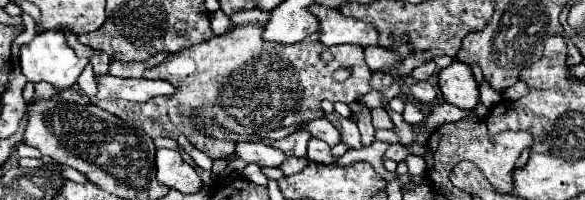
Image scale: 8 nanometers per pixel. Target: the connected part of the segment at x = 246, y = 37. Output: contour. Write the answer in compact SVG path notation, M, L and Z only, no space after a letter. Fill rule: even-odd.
M246 24L246 26L236 26L234 30L222 34L222 36L214 36L212 40L208 40L206 44L196 44L194 48L176 52L176 54L168 54L168 58L154 66L154 68L146 68L142 78L150 78L150 80L166 80L170 82L176 92L172 96L158 96L158 98L150 98L146 104L122 104L122 106L114 106L112 102L96 102L100 108L104 108L106 112L112 112L114 116L118 116L120 120L132 124L134 128L142 128L150 138L178 138L180 134L184 134L198 150L202 150L204 154L208 154L212 160L226 160L228 154L224 156L224 146L228 142L224 140L214 140L214 138L206 138L204 134L200 134L198 130L194 130L194 126L186 120L188 112L196 112L200 116L212 118L216 124L224 126L226 130L234 132L234 134L260 134L260 132L270 132L270 130L278 130L284 126L292 126L304 120L316 120L322 118L322 100L330 100L333 103L342 102L350 104L357 102L358 98L370 91L370 78L372 72L364 62L364 48L354 44L343 44L338 46L324 46L318 44L318 32L310 34L308 38L304 38L302 42L294 44L294 46L284 46L284 44L270 44L266 40L262 40L262 28L254 26L254 24ZM324 50L330 50L334 54L332 62L324 62L320 58L320 54ZM342 66L350 66L354 72L352 76L343 82L336 82L332 78L334 70L342 68Z

